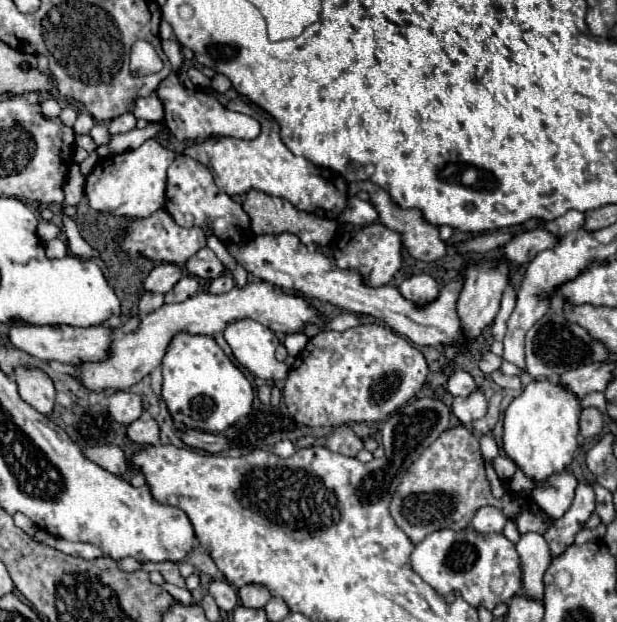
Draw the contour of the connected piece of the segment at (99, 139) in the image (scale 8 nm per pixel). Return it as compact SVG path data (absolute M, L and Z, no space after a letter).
M96 123L89 134L98 147L107 144L111 137L105 123Z

